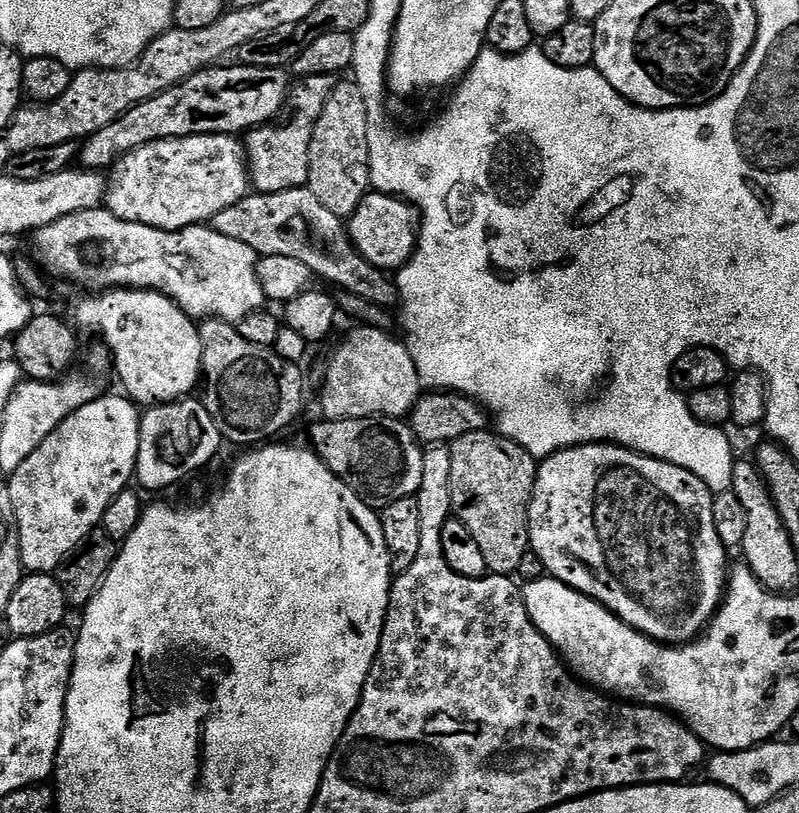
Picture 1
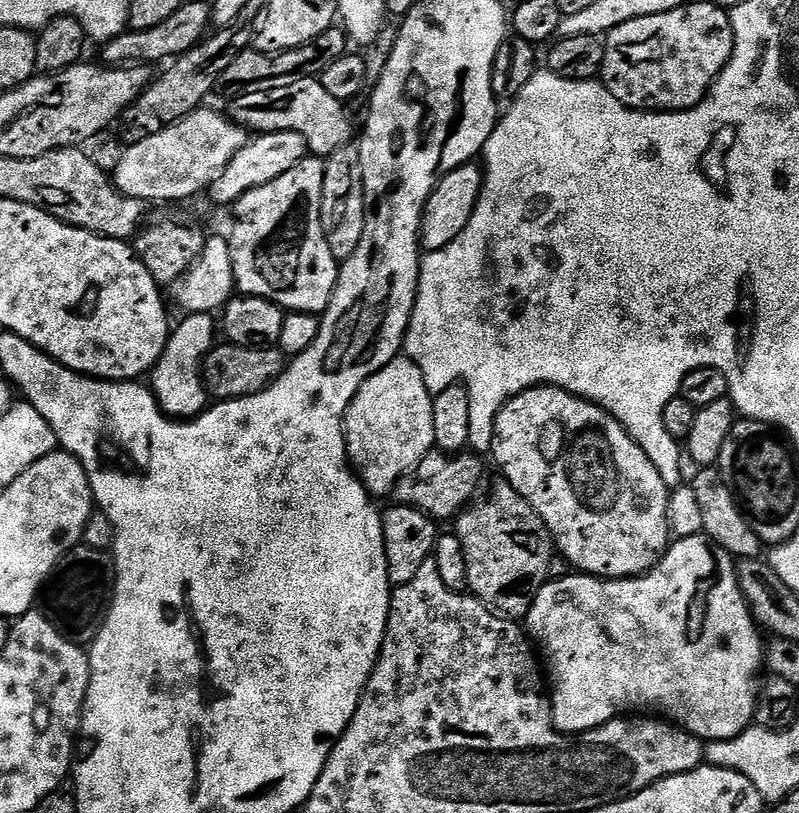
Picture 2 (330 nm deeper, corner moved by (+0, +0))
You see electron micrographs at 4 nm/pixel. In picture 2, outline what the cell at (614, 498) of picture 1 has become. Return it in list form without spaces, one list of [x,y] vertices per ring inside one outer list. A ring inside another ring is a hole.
[[[551,386],[527,388],[525,392],[518,394],[513,400],[507,400],[502,406],[502,410],[496,415],[490,456],[491,459],[496,459],[497,466],[504,471],[503,479],[507,484],[518,494],[522,494],[522,498],[526,498],[526,502],[530,502],[530,506],[534,506],[534,510],[542,518],[542,522],[548,524],[559,555],[568,559],[572,563],[573,569],[605,580],[627,580],[630,576],[643,576],[668,551],[670,543],[668,526],[670,489],[667,484],[662,482],[662,474],[658,474],[654,462],[650,462],[650,458],[643,452],[639,444],[628,435],[628,431],[604,408],[600,408],[589,400],[583,400],[581,396],[575,396],[561,388]]]

